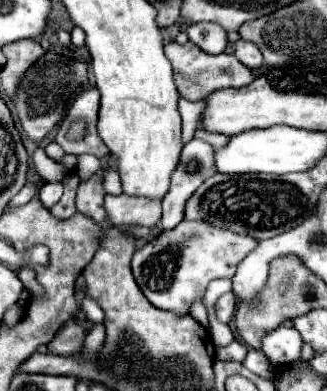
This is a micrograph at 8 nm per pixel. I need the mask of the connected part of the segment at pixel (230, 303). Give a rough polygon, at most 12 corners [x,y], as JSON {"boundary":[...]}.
{"boundary":[[232,291],[217,300],[217,318],[232,320],[237,298]]}

